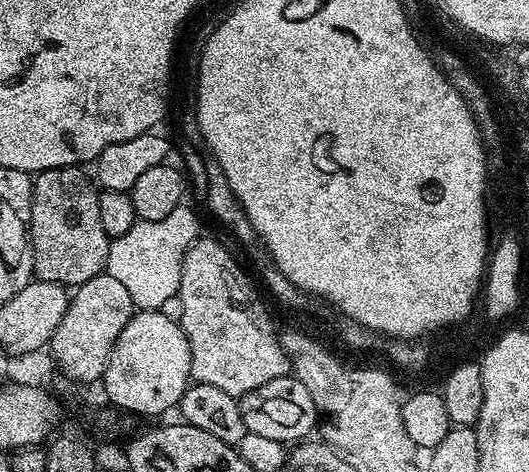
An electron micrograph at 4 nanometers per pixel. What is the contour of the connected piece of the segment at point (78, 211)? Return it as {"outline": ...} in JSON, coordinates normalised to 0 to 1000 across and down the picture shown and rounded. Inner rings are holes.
{"outline":[[[142,352],[79,360],[62,377],[62,430],[55,451],[55,517],[62,525],[62,576],[79,597],[144,610],[164,593],[200,578],[210,506],[195,492],[187,466],[191,411],[178,379],[159,369],[159,358]]]}

